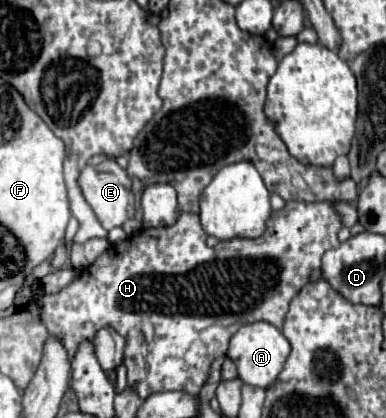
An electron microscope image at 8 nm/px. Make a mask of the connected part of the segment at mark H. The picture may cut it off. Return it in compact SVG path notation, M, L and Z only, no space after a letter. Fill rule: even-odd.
M287 201L285 207L281 211L273 211L271 217L267 219L267 229L261 237L257 239L231 239L231 241L225 241L225 249L209 249L205 239L205 231L201 229L199 225L199 215L197 213L181 213L179 219L173 223L173 225L167 225L167 227L159 227L159 229L143 229L141 233L133 235L133 237L127 237L125 241L109 247L91 267L87 267L85 271L81 271L79 277L75 277L67 287L63 287L59 293L53 293L53 295L41 295L39 297L39 317L41 317L41 323L47 327L49 335L51 337L57 337L63 347L67 349L69 353L69 359L75 357L81 341L91 341L95 339L95 333L99 329L115 329L119 335L123 335L127 339L127 349L125 349L125 367L127 367L127 381L129 385L135 383L135 393L145 399L149 397L151 393L157 393L157 391L183 391L183 393L189 393L189 395L197 395L201 391L201 387L205 385L207 381L207 375L209 375L209 367L211 363L225 355L227 353L227 345L229 345L229 337L243 325L243 323L249 323L249 321L267 321L271 325L277 325L281 327L283 325L283 319L285 319L285 313L287 313L287 307L289 307L289 301L301 291L301 287L309 281L309 275L313 269L317 269L321 265L321 257L325 251L333 249L339 245L337 241L337 233L341 229L341 219L337 217L335 209L333 209L333 203L331 201L317 201L317 203L305 203L305 201ZM145 323L151 323L155 325L155 337L153 339L145 339L145 333L143 333L143 325Z

